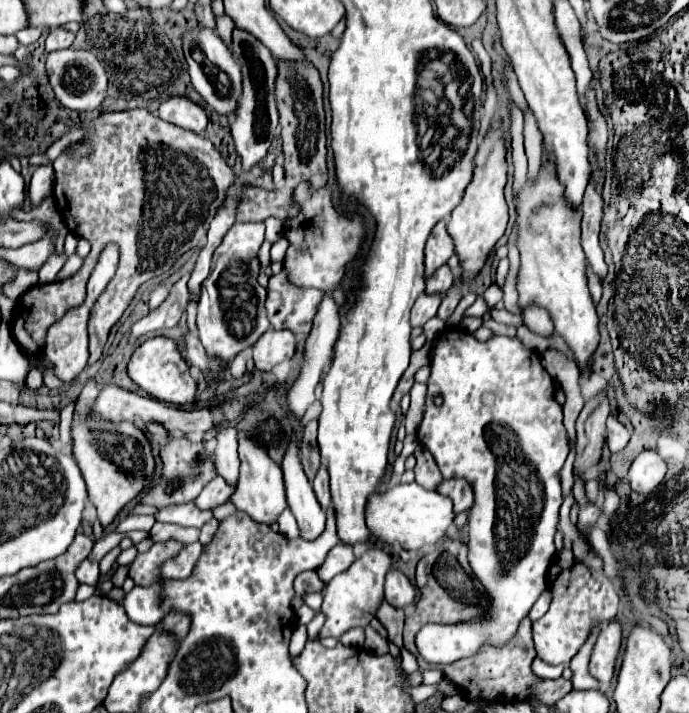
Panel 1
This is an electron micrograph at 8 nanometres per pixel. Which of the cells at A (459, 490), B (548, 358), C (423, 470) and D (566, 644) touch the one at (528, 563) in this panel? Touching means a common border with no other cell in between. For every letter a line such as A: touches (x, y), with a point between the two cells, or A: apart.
A: touches (468, 483)
B: touches (564, 426)
C: touches (433, 458)
D: touches (549, 569)

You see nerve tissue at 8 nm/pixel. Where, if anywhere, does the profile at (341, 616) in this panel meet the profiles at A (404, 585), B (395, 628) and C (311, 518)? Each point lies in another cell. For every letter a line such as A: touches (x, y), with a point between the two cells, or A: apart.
A: touches (384, 581)
B: touches (377, 607)
C: apart

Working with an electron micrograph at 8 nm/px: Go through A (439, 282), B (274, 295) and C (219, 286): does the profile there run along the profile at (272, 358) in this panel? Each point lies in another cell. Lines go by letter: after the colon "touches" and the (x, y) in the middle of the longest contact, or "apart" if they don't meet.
A: apart
B: touches (285, 329)
C: touches (259, 337)

